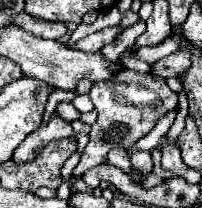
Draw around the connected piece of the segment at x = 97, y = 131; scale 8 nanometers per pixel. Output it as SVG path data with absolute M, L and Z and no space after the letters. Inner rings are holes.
M122 68L116 76L112 76L112 80L108 80L108 84L92 84L88 96L94 102L98 120L92 124L90 142L82 152L84 158L80 158L80 162L72 171L69 179L70 188L73 188L73 178L81 178L88 168L94 168L94 166L106 162L106 154L112 148L116 148L116 146L132 148L136 144L136 140L144 138L152 130L152 126L156 124L156 120L162 114L166 114L178 106L178 94L168 88L164 78L158 78L150 72L138 74L128 68Z

